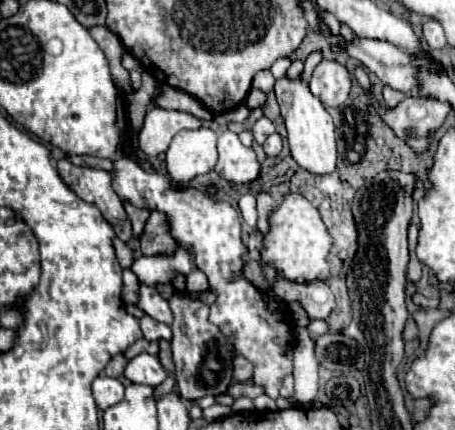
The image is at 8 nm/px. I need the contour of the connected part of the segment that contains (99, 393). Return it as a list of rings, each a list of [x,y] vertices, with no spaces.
[[[101,374],[93,380],[93,398],[101,410],[117,404],[123,398],[123,392],[125,386],[117,378],[109,378]]]

